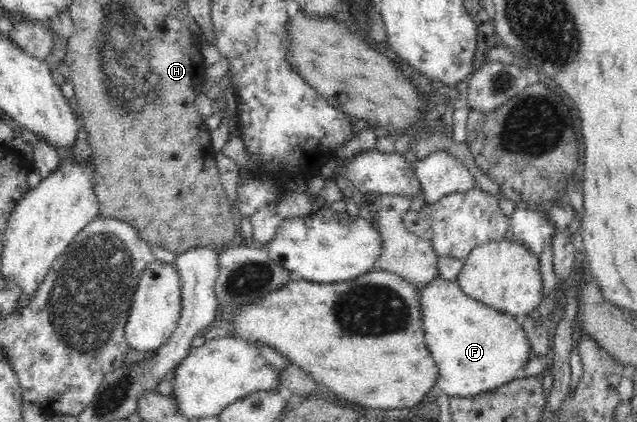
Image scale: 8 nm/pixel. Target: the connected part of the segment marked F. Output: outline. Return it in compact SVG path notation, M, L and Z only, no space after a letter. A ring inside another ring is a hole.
M438 277L418 287L425 345L438 365L439 390L450 398L474 397L522 378L528 360L536 355L518 318L469 297L456 280Z

